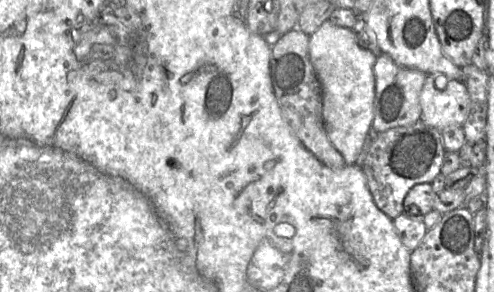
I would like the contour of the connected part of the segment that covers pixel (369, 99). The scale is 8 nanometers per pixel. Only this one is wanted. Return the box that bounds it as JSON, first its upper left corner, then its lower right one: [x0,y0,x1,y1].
[308,20,377,165]

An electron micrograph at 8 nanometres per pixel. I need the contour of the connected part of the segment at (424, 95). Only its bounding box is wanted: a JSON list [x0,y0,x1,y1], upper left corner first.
[419,74,471,131]

